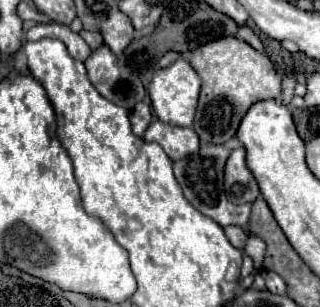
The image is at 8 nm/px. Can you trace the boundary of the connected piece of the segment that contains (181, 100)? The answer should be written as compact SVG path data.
M177 58L167 68L157 68L149 84L149 96L151 96L151 106L155 116L171 126L191 126L197 108L199 88L201 88L201 78L195 74L191 64L183 58Z

